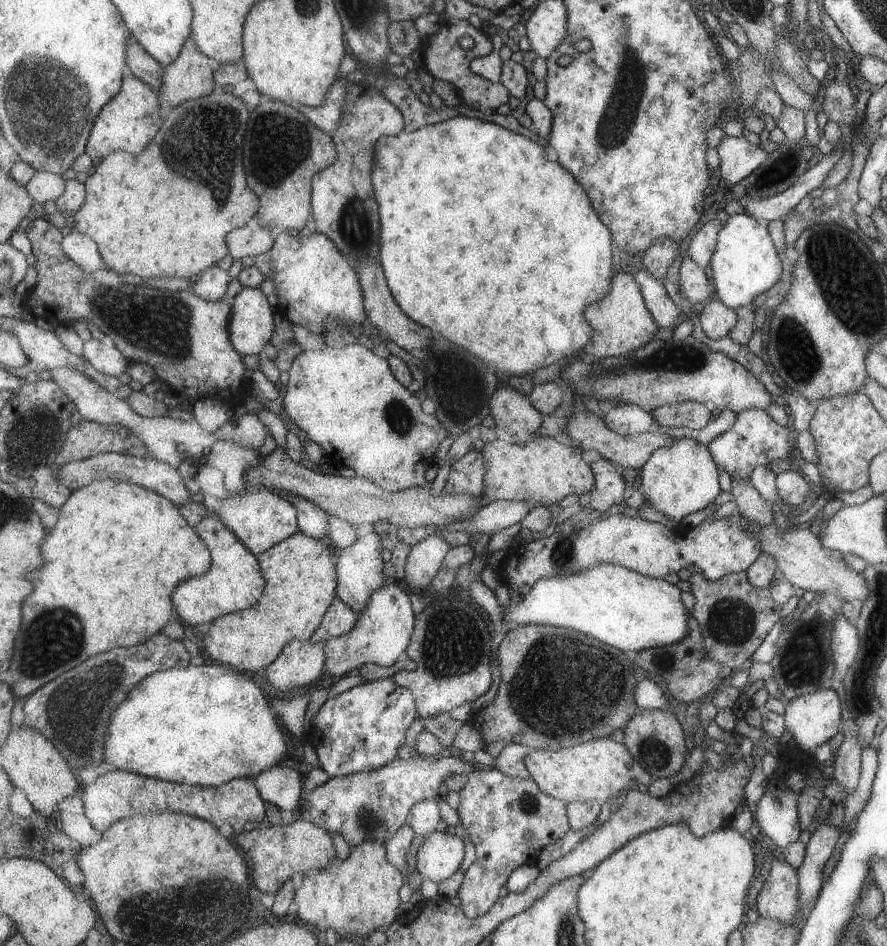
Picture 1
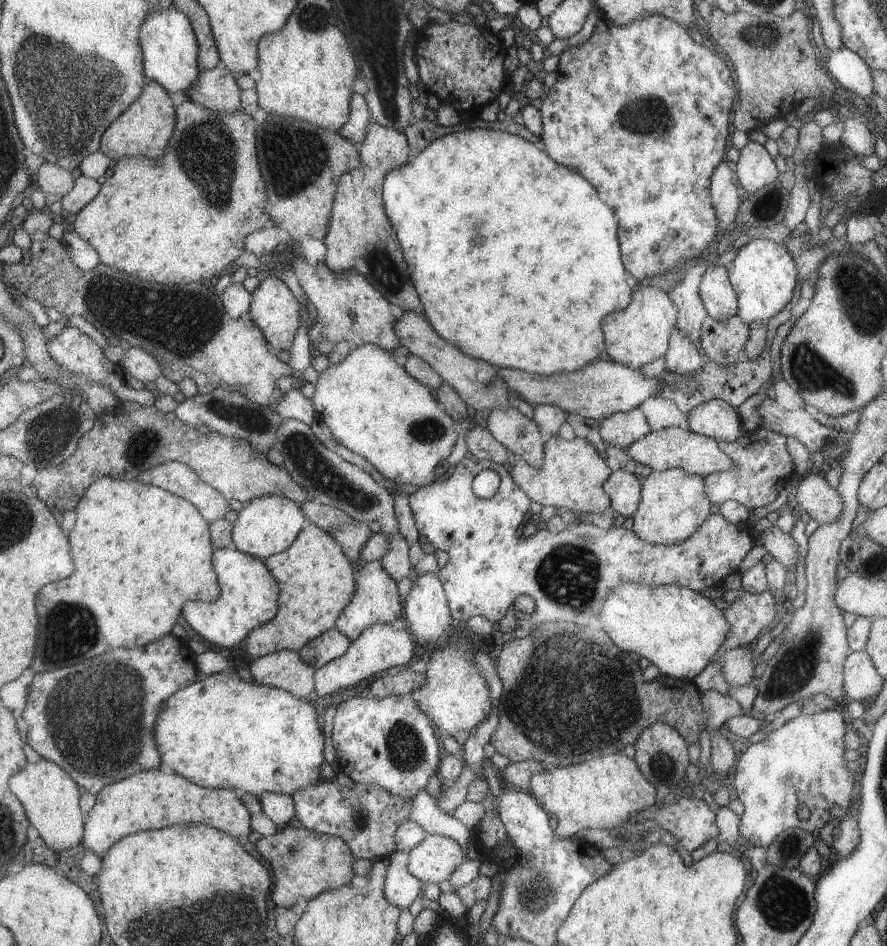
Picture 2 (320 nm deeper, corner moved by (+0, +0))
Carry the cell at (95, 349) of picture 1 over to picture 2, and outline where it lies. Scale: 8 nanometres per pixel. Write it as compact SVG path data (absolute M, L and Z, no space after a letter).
M131 346L127 349L119 360L119 364L125 372L130 373L143 383L155 382L159 376L164 375L159 360L156 360L150 352L139 347Z

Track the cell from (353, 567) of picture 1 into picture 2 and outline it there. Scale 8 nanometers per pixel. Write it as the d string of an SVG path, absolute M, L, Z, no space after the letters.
M382 560L364 562L359 565L356 581L356 595L353 596L349 607L345 608L336 624L336 628L345 632L345 636L349 636L352 642L357 640L365 632L365 628L369 628L371 624L391 623L403 614L398 582L384 568Z

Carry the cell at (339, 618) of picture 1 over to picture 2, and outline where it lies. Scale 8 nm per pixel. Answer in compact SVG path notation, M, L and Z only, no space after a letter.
M333 628L332 631L325 632L325 635L308 643L300 651L300 656L306 664L312 665L315 669L321 669L339 656L344 656L351 644L351 638L345 636L345 632L341 632L339 628Z

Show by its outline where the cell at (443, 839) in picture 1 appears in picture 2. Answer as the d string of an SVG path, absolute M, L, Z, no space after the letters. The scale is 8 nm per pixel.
M429 835L410 852L409 870L425 884L443 882L467 860L466 850L454 838Z

